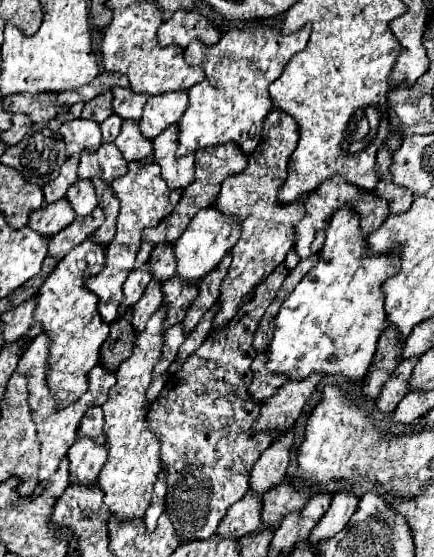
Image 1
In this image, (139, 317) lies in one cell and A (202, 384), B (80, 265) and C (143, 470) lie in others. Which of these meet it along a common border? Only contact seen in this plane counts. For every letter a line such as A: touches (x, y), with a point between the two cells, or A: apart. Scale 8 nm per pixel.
A: apart
B: apart
C: touches (149, 319)

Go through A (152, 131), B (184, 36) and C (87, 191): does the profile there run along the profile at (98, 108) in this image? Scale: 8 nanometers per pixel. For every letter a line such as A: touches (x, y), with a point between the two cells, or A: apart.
A: apart
B: apart
C: apart

